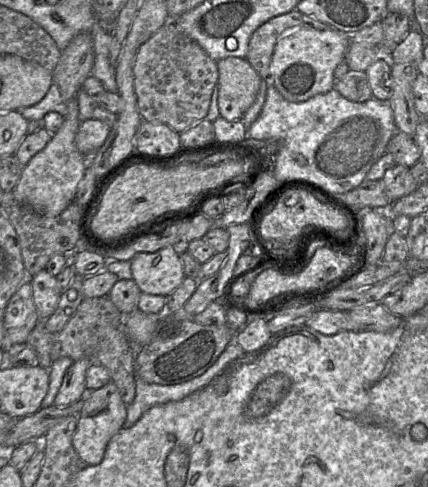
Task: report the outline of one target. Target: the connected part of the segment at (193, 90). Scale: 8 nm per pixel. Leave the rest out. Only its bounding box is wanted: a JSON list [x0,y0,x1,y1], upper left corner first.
[132,20,218,133]

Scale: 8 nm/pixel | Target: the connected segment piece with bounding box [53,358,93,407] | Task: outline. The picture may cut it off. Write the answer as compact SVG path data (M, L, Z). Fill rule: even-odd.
M83 358L74 361L65 371L61 386L54 399L53 406L64 407L85 397L88 392L85 386L87 368L93 359Z

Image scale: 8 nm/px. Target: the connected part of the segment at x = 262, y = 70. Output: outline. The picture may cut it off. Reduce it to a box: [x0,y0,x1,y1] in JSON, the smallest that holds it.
[246,9,330,79]

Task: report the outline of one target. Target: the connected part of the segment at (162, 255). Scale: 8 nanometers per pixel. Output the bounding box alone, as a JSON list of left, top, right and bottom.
[130,246,186,296]

